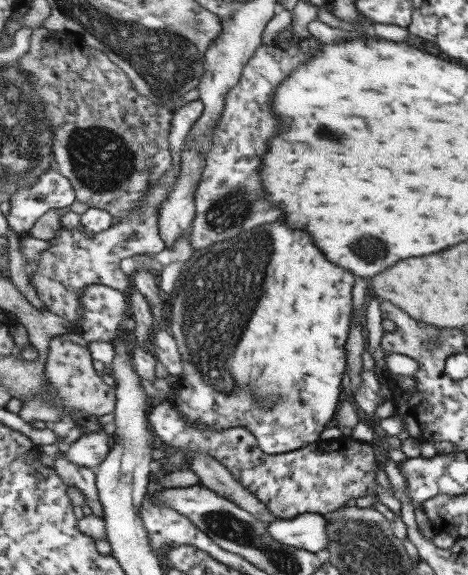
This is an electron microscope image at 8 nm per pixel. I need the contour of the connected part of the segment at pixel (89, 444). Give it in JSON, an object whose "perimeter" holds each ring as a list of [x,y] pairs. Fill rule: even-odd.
{"perimeter":[[[106,430],[80,435],[66,451],[68,458],[78,466],[96,469],[111,452],[110,434]]]}

